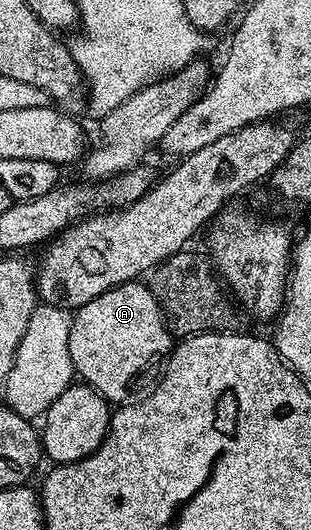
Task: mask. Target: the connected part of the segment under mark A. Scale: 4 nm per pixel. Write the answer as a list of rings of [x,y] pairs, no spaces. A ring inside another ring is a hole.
[[[137,280],[126,281],[123,285],[112,287],[96,299],[84,303],[73,310],[68,335],[68,355],[72,355],[72,367],[75,374],[85,384],[91,385],[100,396],[111,403],[122,403],[127,400],[126,384],[153,359],[157,353],[169,354],[172,348],[172,334],[166,328],[166,320],[162,318],[160,307],[151,295],[145,283]]]

